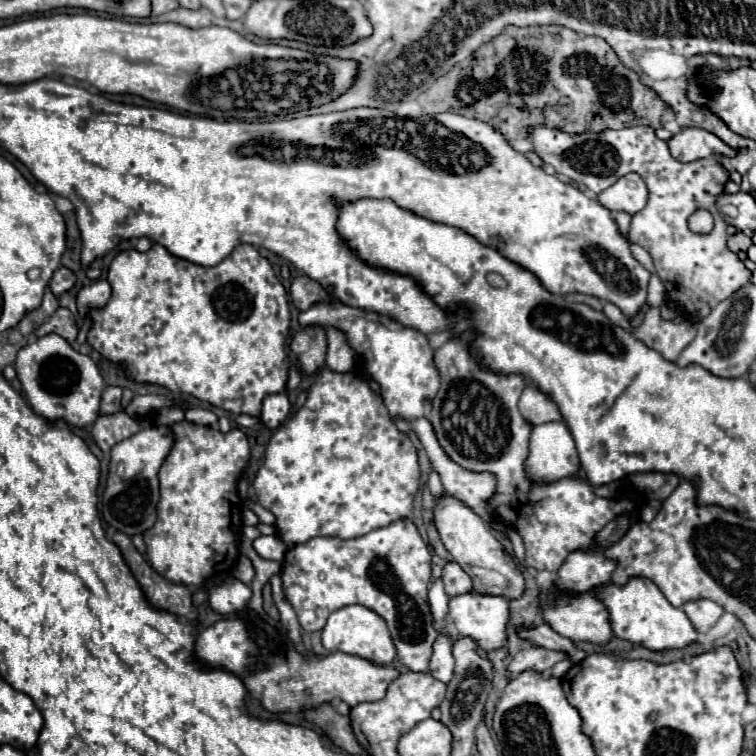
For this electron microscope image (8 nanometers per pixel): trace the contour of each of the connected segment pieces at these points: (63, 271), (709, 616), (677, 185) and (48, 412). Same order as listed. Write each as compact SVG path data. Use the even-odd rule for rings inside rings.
M58 268L50 280L50 290L54 296L62 296L64 292L70 292L76 284L76 276L68 268Z
M694 600L688 602L684 608L686 616L690 618L692 626L698 632L706 632L710 626L714 626L718 622L718 618L724 614L724 608L720 608L716 602L712 600Z
M540 126L534 128L530 138L536 154L546 164L554 166L560 176L586 184L594 194L600 194L630 172L644 178L648 186L648 202L634 214L628 240L650 252L654 268L666 286L668 300L684 306L686 314L694 320L708 316L718 302L750 282L750 270L726 246L726 222L716 208L716 198L724 194L724 186L730 180L730 172L718 162L718 158L710 156L682 164L670 156L668 144L648 126L604 130L600 134L584 132L576 136ZM698 208L706 208L714 216L716 226L710 234L694 234L688 228L688 216Z
M48 334L20 348L14 362L18 380L34 412L46 420L62 420L72 428L86 428L100 416L104 380L90 356L76 352L62 336Z

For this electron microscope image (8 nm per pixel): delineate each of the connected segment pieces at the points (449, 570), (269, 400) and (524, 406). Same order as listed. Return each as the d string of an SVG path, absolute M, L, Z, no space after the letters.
M446 562L442 580L444 580L444 586L446 586L446 594L450 598L472 592L472 578L456 562Z
M270 394L262 400L262 422L266 426L280 426L290 414L290 402L286 394Z
M526 386L520 402L518 402L520 414L530 422L530 424L544 424L552 420L562 420L562 414L556 406L556 402L544 394L538 386Z

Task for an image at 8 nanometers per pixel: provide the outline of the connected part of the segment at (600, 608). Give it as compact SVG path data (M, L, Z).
M552 590L540 594L540 614L544 622L548 622L560 636L570 638L572 642L590 642L590 644L608 644L614 638L610 626L610 614L606 606L596 596L580 596L580 600L556 600L556 604L548 604L548 596Z

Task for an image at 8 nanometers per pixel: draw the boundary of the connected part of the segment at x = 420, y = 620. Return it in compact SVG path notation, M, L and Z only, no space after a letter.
M404 518L354 540L318 536L296 544L286 552L280 576L284 594L306 632L322 630L328 616L338 608L350 604L366 606L384 618L400 664L412 672L428 674L432 644L438 638L428 604L430 572L428 546L412 520Z

